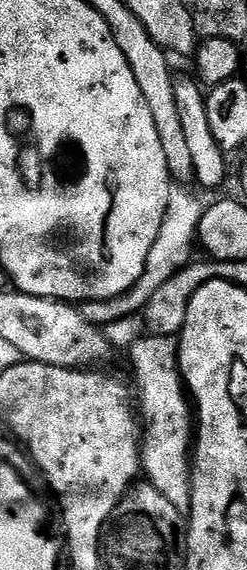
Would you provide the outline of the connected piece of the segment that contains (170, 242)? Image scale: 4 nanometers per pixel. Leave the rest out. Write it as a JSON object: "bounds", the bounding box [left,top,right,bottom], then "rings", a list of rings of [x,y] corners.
{"bounds":[80,186,204,326],"rings":[[[172,186],[169,195],[165,218],[162,219],[161,230],[157,233],[157,240],[149,250],[145,268],[137,283],[127,293],[107,301],[88,301],[80,306],[80,313],[91,325],[105,326],[117,322],[118,319],[136,316],[142,312],[154,292],[171,279],[177,271],[192,262],[193,247],[196,248],[200,219],[203,217],[204,206],[189,191],[186,186]]]}

